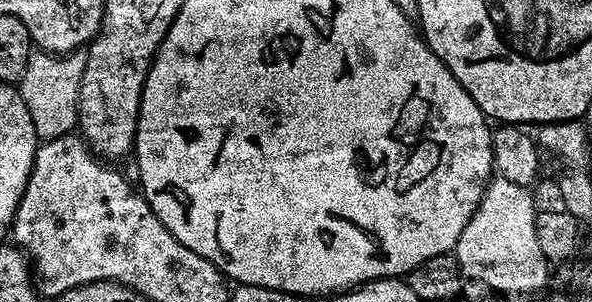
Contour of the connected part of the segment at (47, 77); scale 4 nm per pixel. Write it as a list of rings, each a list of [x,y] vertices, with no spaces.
[[[82,49],[68,56],[33,50],[30,61],[27,62],[26,73],[19,81],[18,90],[26,101],[39,140],[57,139],[75,130],[79,122],[81,81],[87,61],[87,52]]]

